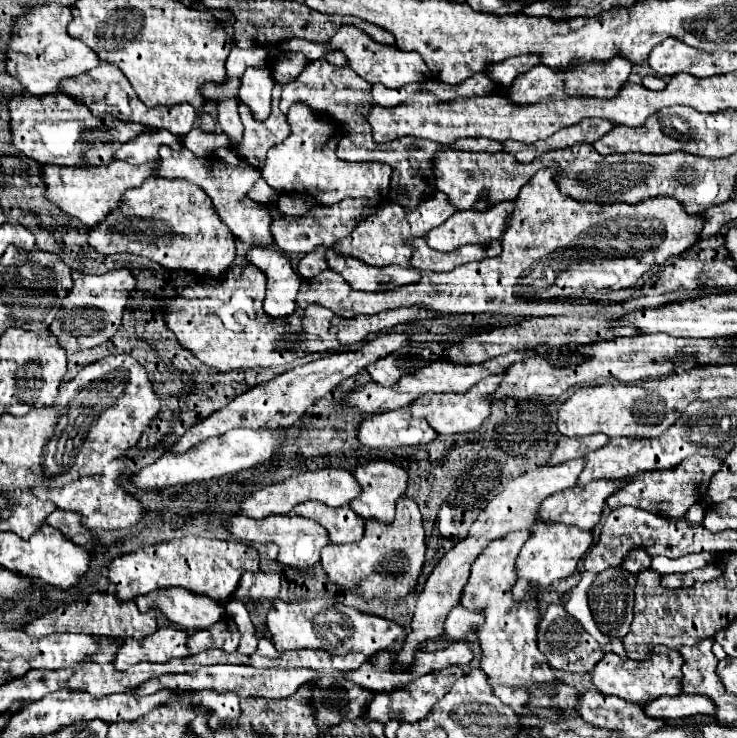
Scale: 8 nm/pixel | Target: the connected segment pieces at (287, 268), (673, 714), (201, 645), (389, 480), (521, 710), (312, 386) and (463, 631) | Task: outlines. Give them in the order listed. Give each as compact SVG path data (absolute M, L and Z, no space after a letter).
M253 247L247 253L247 261L267 277L267 293L263 299L265 315L291 315L295 311L295 295L301 285L301 275L297 275L291 261L275 247Z
M675 695L659 697L645 705L645 713L657 719L685 719L693 715L715 715L715 703L707 695Z
M225 615L225 619L219 619L209 629L187 633L187 647L189 647L189 655L195 655L207 649L235 651L239 645L239 639L241 639L239 627L235 625L231 615Z
M369 461L357 465L351 473L361 483L361 495L349 507L363 519L375 517L381 523L391 523L395 501L407 489L407 471L391 461Z
M499 687L495 695L509 705L517 715L527 715L529 711L525 709L525 703L529 701L529 693L525 689L511 689L511 687Z
M345 351L345 353L333 353L323 359L311 361L307 365L295 367L291 371L285 371L277 375L271 381L259 383L257 387L237 395L229 405L223 409L211 413L201 423L193 425L183 437L179 437L167 451L169 453L185 453L191 445L197 441L205 441L215 435L223 435L229 429L235 427L247 427L247 429L261 429L261 427L301 427L303 425L303 413L313 407L323 395L331 393L341 381L353 377L361 369L365 369L369 363L377 361L371 353L359 353L359 351Z
M457 603L457 607L453 607L453 611L449 613L447 617L447 623L445 623L445 635L451 639L451 641L459 641L463 639L465 635L473 633L471 625L481 625L483 623L483 615L479 613L471 613L467 611L465 607L461 607Z

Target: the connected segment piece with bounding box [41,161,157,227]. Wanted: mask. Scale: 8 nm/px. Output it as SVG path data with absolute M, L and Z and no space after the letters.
M115 161L109 165L99 165L99 167L57 167L57 165L41 165L41 177L45 183L45 197L57 205L63 213L77 217L81 223L85 223L87 227L95 227L97 223L101 223L109 211L117 209L121 205L121 195L131 189L131 187L139 187L147 177L157 175L153 171L153 167L149 163L145 165L129 165L125 161Z

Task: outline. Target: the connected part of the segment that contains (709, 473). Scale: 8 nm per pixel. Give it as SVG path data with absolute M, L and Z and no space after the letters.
M693 455L689 459L685 459L683 463L679 463L673 469L665 469L665 471L647 471L647 473L639 473L635 477L631 477L631 481L627 485L623 485L617 493L613 493L607 499L607 507L609 509L617 509L617 507L637 507L637 509L645 509L649 513L661 515L661 517L677 517L681 519L689 507L693 507L695 503L701 503L707 495L707 487L709 487L709 479L719 471L721 467L721 459L719 457L701 457L701 455Z

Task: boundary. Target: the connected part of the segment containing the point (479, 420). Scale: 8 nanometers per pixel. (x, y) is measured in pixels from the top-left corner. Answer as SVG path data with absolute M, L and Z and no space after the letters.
M491 375L491 377L485 377L479 383L475 383L465 393L433 393L433 395L421 395L421 399L417 399L417 403L411 403L411 413L415 417L427 419L427 423L437 433L441 433L441 435L455 435L455 433L473 431L479 425L483 425L485 419L489 417L489 413L491 413L489 411L491 409L491 401L487 399L487 395L493 393L499 383L501 383L501 375Z

